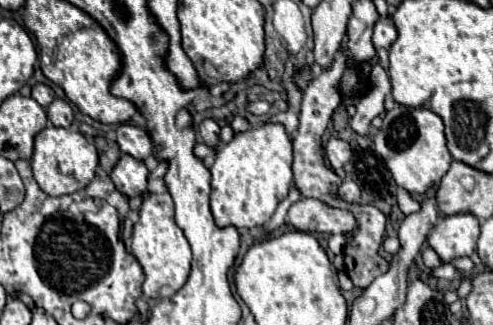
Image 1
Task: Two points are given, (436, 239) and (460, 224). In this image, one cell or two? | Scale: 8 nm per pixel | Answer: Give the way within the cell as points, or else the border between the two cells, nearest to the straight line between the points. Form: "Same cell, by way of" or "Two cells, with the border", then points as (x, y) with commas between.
Same cell, by way of (448, 232)

